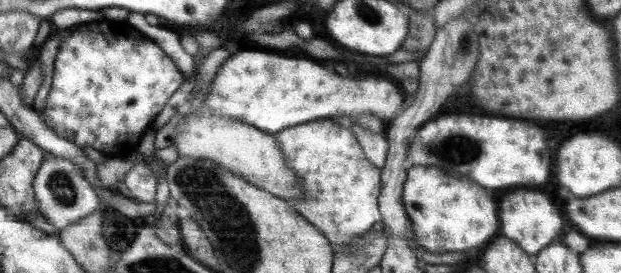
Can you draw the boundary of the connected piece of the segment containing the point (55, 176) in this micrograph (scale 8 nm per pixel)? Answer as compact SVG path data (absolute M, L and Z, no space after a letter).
M50 157L46 160L39 168L34 186L39 214L60 231L91 215L101 203L94 186L84 177L83 169L68 158Z

